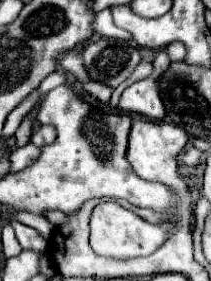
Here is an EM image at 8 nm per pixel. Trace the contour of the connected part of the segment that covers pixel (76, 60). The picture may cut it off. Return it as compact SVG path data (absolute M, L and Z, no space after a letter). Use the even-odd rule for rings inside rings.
M71 50L71 52L63 54L63 56L59 58L59 64L61 64L63 70L69 70L71 74L75 74L75 78L77 78L79 82L87 82L87 80L89 80L89 74L85 74L85 66L83 66L81 54L79 54L77 50Z

